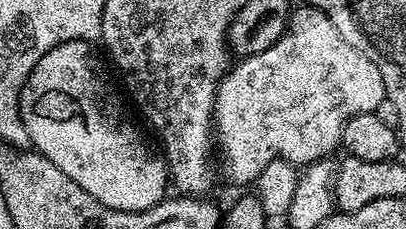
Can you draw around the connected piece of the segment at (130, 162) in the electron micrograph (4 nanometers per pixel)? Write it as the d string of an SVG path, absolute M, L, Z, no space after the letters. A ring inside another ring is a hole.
M68 41L56 45L51 51L47 51L47 55L43 55L43 59L39 59L21 88L23 127L29 136L29 145L51 159L51 163L55 163L55 167L59 167L63 175L75 179L75 183L79 183L79 187L83 187L87 195L95 195L99 203L115 211L147 211L165 200L170 192L169 169L165 165L164 156L154 146L154 150L149 146L140 127L129 118L129 113L121 102L122 94L117 94L109 86L109 77L105 74L106 62L102 54L97 54L93 48L87 41Z

